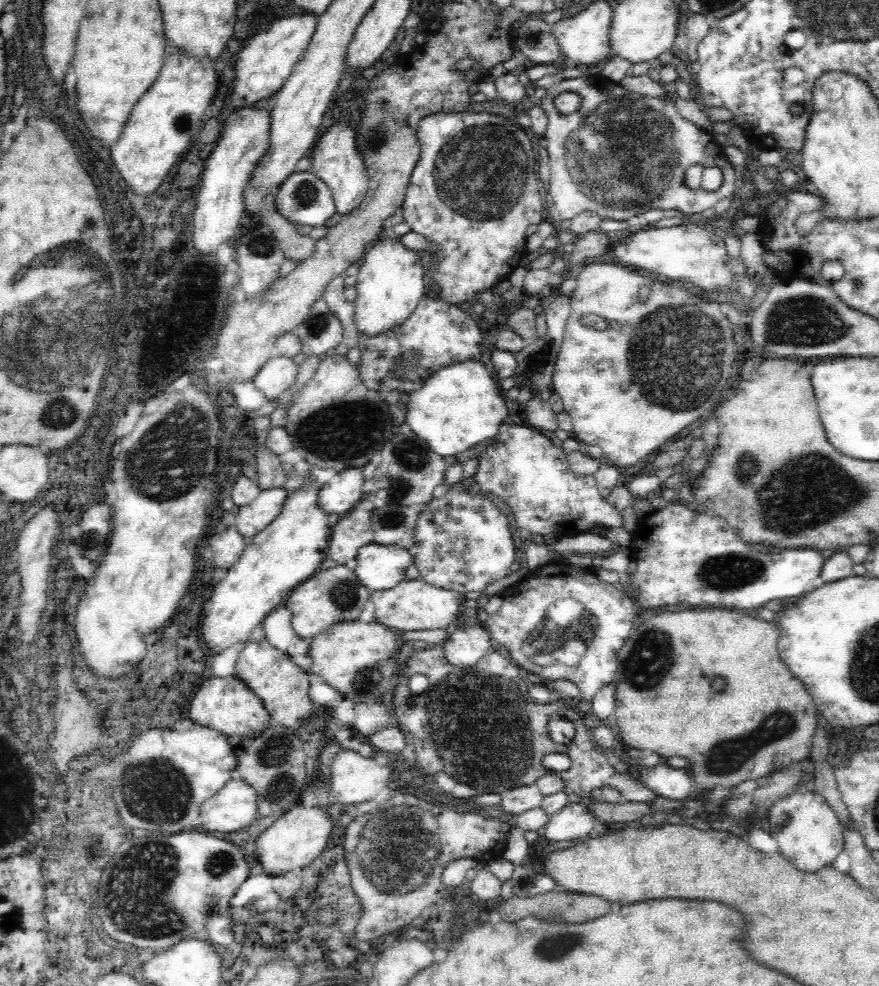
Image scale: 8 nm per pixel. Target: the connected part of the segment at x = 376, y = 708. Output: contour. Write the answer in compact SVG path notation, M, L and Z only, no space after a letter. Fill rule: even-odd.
M384 702L355 704L355 716L351 722L352 728L363 736L376 734L379 730L391 725L390 714Z

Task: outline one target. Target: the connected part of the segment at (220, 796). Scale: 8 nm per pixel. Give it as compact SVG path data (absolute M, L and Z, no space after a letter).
M230 779L214 796L204 801L200 818L206 830L236 832L258 817L256 791L242 779Z

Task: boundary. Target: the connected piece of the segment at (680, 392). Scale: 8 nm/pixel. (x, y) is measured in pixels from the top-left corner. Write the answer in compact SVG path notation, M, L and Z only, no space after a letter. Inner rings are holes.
M588 261L576 271L575 275L577 285L572 292L572 296L568 297L571 301L570 314L565 324L562 346L556 359L553 372L552 392L560 396L563 404L563 412L570 415L573 424L573 434L577 439L586 442L589 446L600 446L603 450L603 456L606 457L609 464L614 467L634 466L634 464L638 464L644 456L648 456L650 452L654 452L659 446L662 447L666 443L670 443L670 439L673 436L676 436L680 430L684 430L686 426L690 426L696 418L700 418L700 416L705 413L711 415L714 406L720 405L722 392L726 392L726 384L730 384L730 376L734 376L734 368L730 368L730 364L734 364L734 358L738 356L738 344L734 342L734 331L728 319L726 319L724 306L716 302L700 300L698 296L704 295L695 295L691 291L682 290L682 288L672 288L672 286L668 286L666 282L659 282L649 276L644 276L642 272L638 275L638 272L632 272L630 268L620 268L620 266L614 266L614 264L598 264L598 262ZM624 280L626 280L626 292L628 292L628 296L632 296L632 298L626 300L626 308L624 308ZM642 285L646 285L646 288L652 288L652 294L650 294L650 298L648 298L644 304L638 302L638 288L642 288ZM660 306L684 306L684 308L682 308L682 310L684 310L682 322L680 322L680 318L678 318L678 316L680 316L680 308L678 308L678 312L672 314L672 310L666 310L666 312L662 310L662 312L660 312L660 310L658 310ZM589 314L600 316L600 318L606 320L607 328L598 330L580 323L582 317ZM648 314L654 314L654 318L658 318L658 324L662 326L662 332L652 330L650 320L644 320ZM646 330L652 332L652 336L654 336L652 340L642 338L642 334L644 334Z

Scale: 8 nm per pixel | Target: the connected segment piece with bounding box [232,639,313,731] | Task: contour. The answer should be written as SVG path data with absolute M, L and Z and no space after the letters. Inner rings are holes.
M266 639L250 643L242 649L232 677L244 681L246 687L262 701L270 715L271 726L284 726L295 731L306 724L313 712L313 704L308 697L308 673L294 664L286 653L272 647Z

